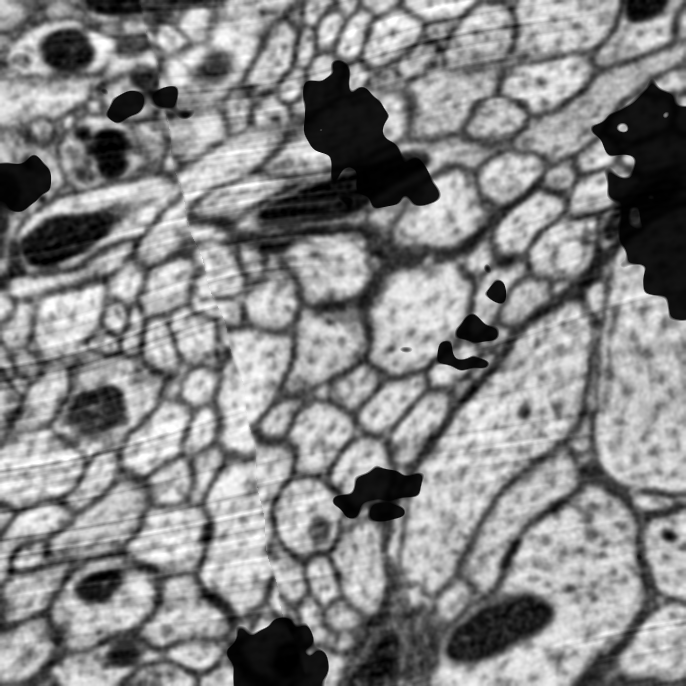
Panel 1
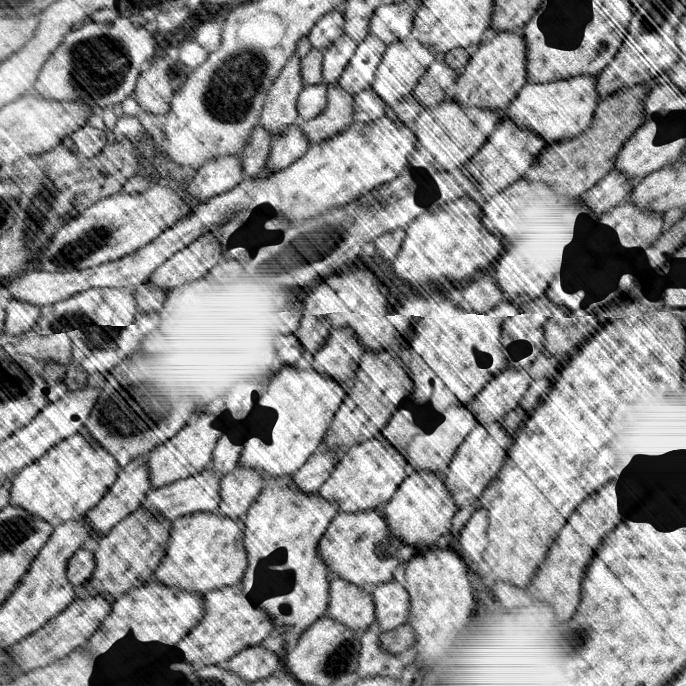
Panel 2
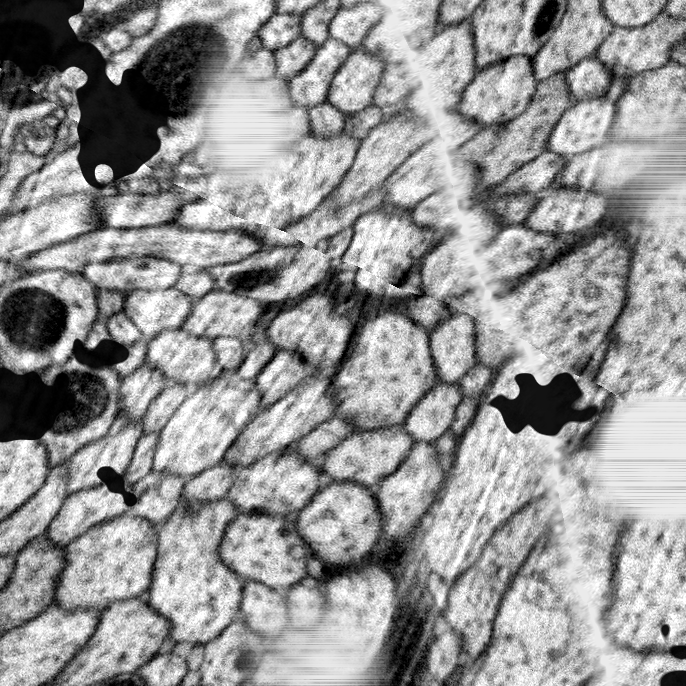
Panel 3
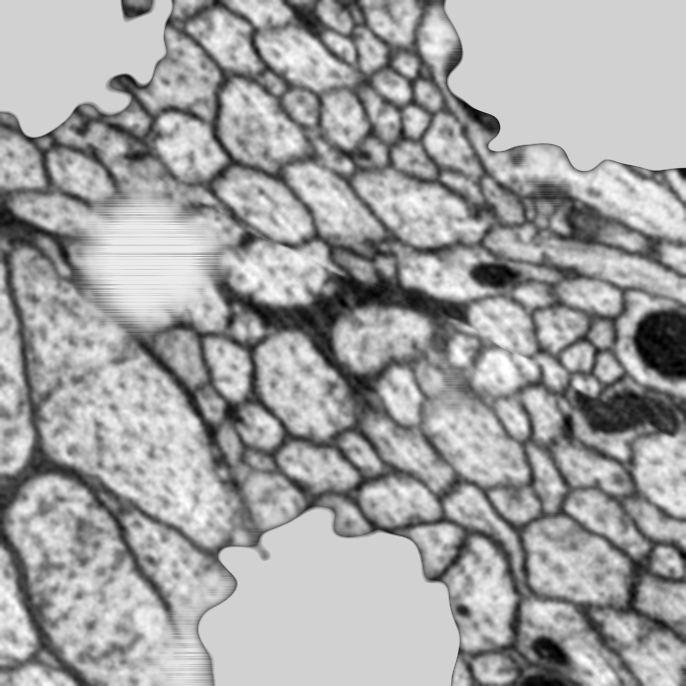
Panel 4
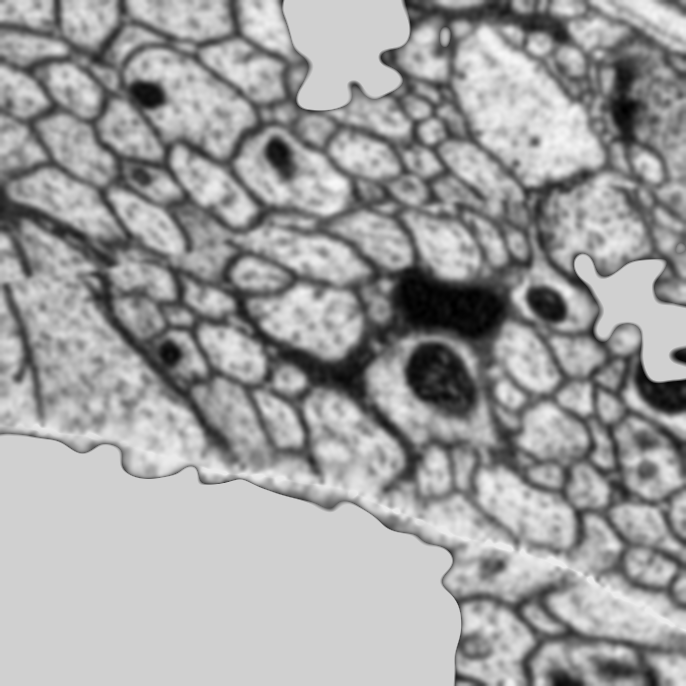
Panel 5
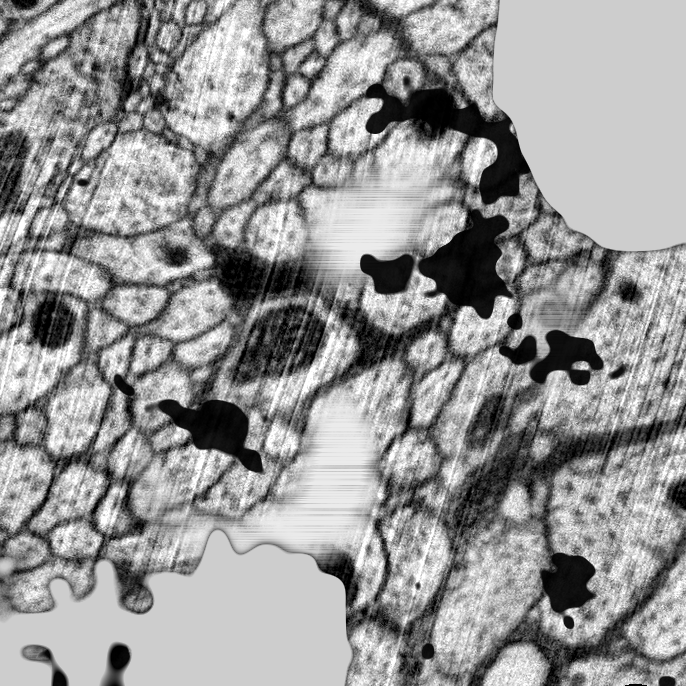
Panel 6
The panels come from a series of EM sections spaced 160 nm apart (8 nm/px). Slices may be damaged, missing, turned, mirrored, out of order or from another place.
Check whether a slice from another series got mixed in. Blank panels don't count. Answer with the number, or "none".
none

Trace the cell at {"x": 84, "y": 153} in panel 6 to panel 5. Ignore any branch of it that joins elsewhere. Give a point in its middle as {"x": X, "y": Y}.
{"x": 648, "y": 167}

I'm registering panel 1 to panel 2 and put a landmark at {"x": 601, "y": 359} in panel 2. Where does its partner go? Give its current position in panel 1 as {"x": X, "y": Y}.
{"x": 533, "y": 349}

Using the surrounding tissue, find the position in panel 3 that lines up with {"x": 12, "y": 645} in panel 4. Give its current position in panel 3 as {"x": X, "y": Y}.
{"x": 620, "y": 645}

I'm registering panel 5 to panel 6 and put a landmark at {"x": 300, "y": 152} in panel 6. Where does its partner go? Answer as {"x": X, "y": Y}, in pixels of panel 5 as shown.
{"x": 450, "y": 186}

